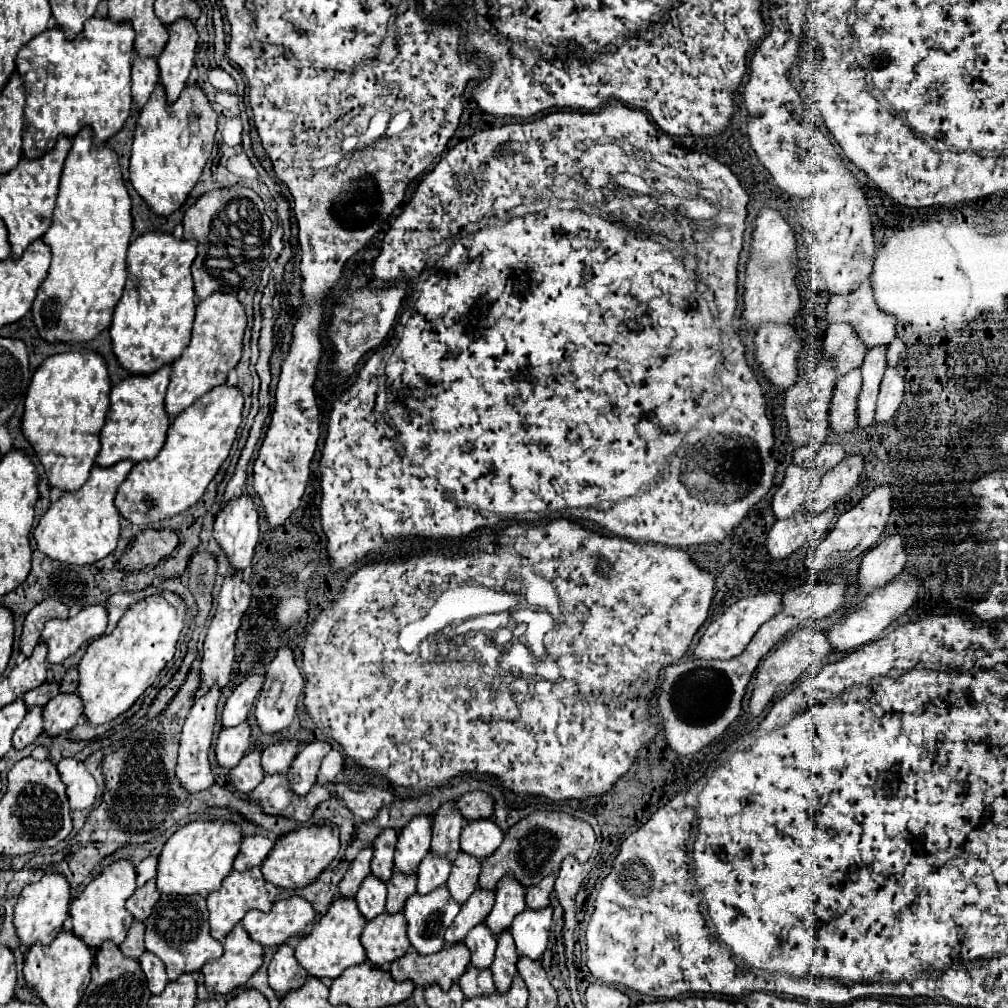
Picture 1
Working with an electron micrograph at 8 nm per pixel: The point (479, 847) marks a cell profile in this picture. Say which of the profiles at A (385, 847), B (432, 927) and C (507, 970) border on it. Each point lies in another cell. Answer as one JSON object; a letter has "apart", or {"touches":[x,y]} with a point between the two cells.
{"A":"apart","B":"apart","C":"apart"}

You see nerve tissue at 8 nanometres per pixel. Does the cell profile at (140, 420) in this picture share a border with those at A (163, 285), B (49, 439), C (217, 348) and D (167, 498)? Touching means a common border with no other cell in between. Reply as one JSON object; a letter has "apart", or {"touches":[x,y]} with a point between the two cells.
{"A":{"touches":[151,372]},"B":{"touches":[103,424]},"C":{"touches":[166,393]},"D":{"touches":[161,448]}}

